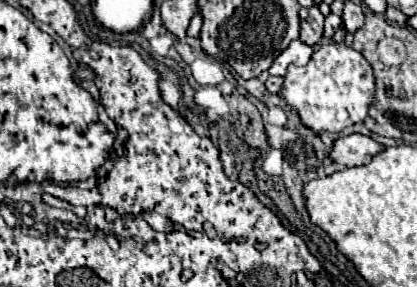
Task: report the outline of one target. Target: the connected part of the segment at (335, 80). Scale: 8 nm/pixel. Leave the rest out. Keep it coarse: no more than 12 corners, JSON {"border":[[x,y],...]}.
{"border":[[352,46],[292,64],[280,96],[314,132],[366,120],[374,72]]}

